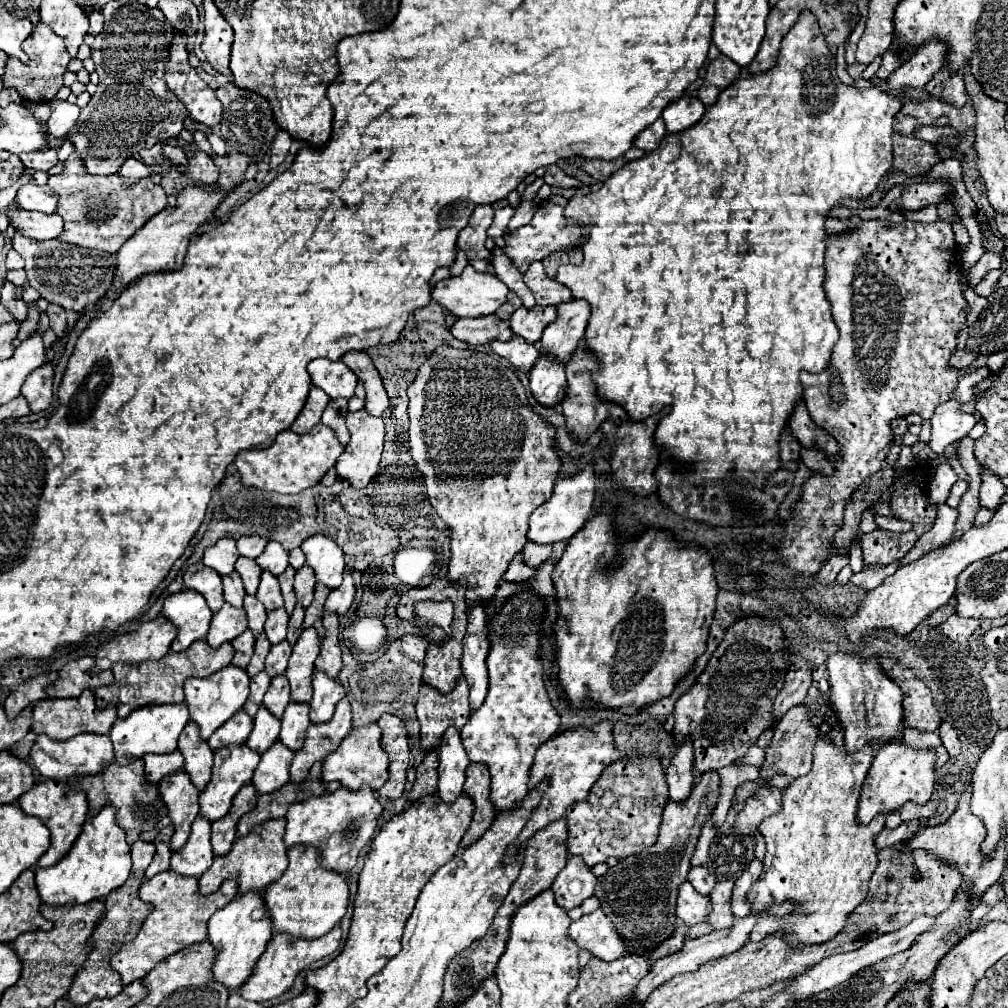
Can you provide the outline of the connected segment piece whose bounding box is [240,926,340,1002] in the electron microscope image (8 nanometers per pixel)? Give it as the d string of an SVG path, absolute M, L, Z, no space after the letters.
M338 926L332 932L328 932L320 938L314 938L314 940L292 938L292 934L274 934L272 940L268 942L264 954L258 958L252 976L240 986L240 994L252 1002L264 1002L264 1000L282 996L284 992L288 992L292 988L298 972L302 972L312 962L332 954L338 948L338 944L340 944L340 928Z

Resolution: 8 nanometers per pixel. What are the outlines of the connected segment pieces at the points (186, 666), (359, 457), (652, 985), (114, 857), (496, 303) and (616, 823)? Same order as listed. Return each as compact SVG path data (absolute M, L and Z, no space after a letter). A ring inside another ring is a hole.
M196 640L196 642L192 642L192 646L188 650L176 652L176 654L168 652L160 660L148 660L148 662L138 662L138 664L118 662L110 668L112 674L114 674L114 682L94 690L96 706L106 708L110 702L114 702L118 706L118 716L124 718L132 710L142 708L146 704L178 704L178 702L184 702L184 692L182 692L184 682L192 676L206 678L206 676L210 676L218 670L222 670L224 666L230 664L232 654L234 654L234 650L232 650L230 642L224 642L220 648L210 648L204 640Z
M362 408L358 412L350 412L346 416L346 424L352 440L338 458L336 472L354 488L366 488L378 472L384 446L384 422Z
M748 914L748 916L744 916L744 918L736 918L736 922L734 922L732 928L714 930L712 934L706 934L706 936L702 936L702 938L688 940L680 952L670 954L670 956L664 956L664 958L658 958L658 960L652 964L650 972L648 972L648 974L640 980L640 984L636 986L636 990L634 990L634 992L636 992L636 994L634 994L634 1002L636 1002L636 1004L646 1002L646 998L648 998L658 986L662 986L664 982L668 982L668 980L674 978L676 974L694 972L694 970L698 970L698 968L700 968L704 962L708 962L708 960L716 960L716 958L722 958L722 956L728 956L728 954L738 952L738 950L750 940L750 932L752 932L754 924L756 924L756 918L752 918L752 914Z
M104 806L94 818L88 818L82 826L80 836L76 838L72 850L56 864L48 868L34 868L36 888L42 902L50 906L64 904L86 904L100 900L112 890L120 888L130 876L130 846L124 838L124 830L114 820L116 810Z
M470 264L464 268L464 272L460 276L438 282L432 292L432 298L440 306L450 310L456 318L464 318L464 316L480 318L480 316L494 314L506 302L506 296L508 296L508 286L504 286L504 282L500 282L494 274L488 274L488 272L482 274L482 272L474 270Z
M640 758L640 762L614 762L592 786L584 802L576 802L568 808L568 852L580 856L586 866L606 862L610 856L626 858L640 854L640 850L656 842L656 822L660 822L660 810L668 788L664 780L662 764L656 758Z

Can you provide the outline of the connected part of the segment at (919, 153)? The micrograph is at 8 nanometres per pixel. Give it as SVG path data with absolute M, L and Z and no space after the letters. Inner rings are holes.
M898 132L892 134L894 140L894 164L892 170L904 170L906 174L924 174L935 164L940 162L936 156L934 144L918 140L918 138L906 138Z

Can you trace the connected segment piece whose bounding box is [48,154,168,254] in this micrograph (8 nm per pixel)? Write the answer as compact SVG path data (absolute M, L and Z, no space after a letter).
M70 154L64 162L62 174L48 178L48 186L60 196L58 214L64 218L64 234L60 240L112 254L118 252L120 246L148 222L148 216L154 216L168 206L164 190L150 178L144 178L126 190L120 184L118 174L92 176L86 172L82 160L74 154Z

